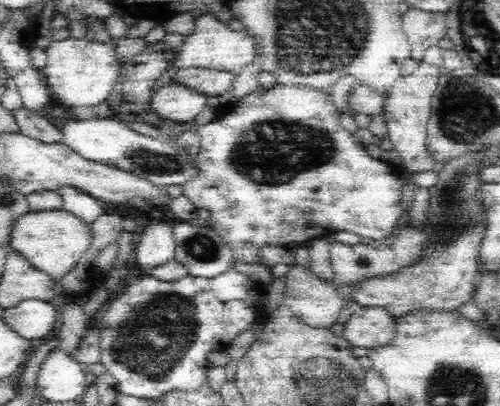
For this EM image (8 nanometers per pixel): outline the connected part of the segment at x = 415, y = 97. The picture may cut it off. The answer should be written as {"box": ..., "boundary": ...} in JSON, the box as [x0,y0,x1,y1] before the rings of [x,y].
{"box":[382,60,443,172],"boundary":[[[422,60],[411,75],[400,75],[387,94],[382,112],[387,124],[387,135],[393,150],[400,156],[402,166],[410,172],[426,172],[434,169],[434,159],[426,145],[426,126],[431,112],[430,100],[436,90],[436,82],[443,73],[442,68],[431,66]]]}

